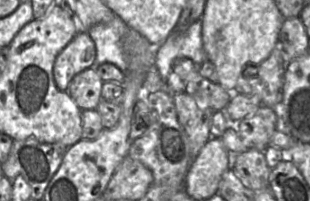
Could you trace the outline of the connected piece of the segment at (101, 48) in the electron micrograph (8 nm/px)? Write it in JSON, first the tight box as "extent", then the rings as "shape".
{"extent":[86,16,128,74],"shape":[[[115,16],[107,23],[98,23],[86,31],[96,48],[96,59],[93,67],[103,63],[111,63],[125,74],[128,72],[128,60],[122,46],[122,37],[128,31],[128,25]]]}

